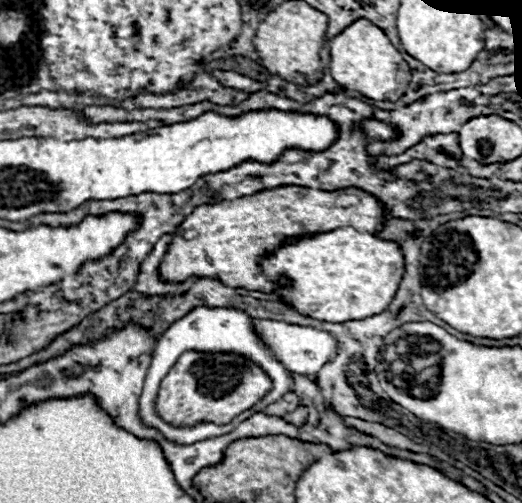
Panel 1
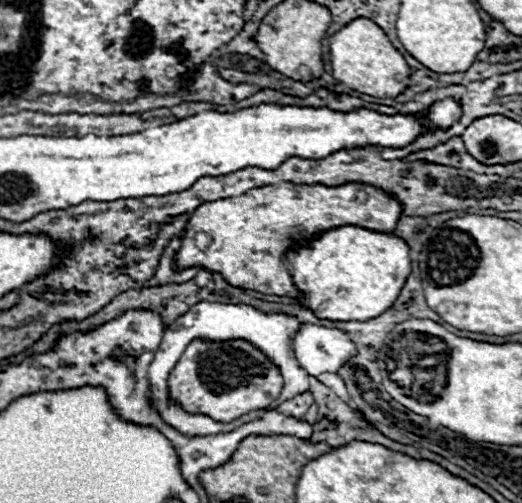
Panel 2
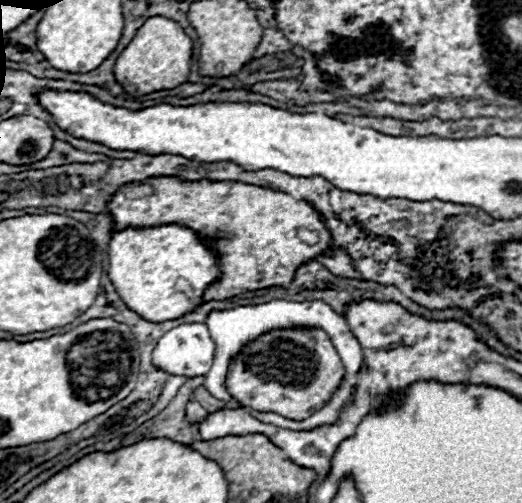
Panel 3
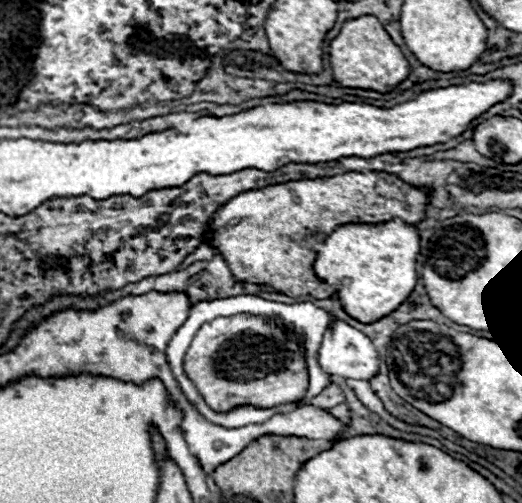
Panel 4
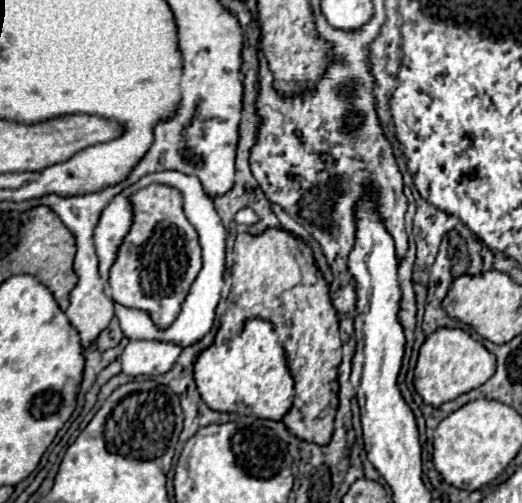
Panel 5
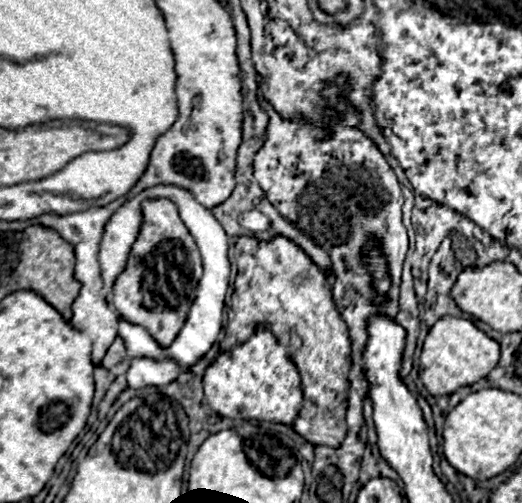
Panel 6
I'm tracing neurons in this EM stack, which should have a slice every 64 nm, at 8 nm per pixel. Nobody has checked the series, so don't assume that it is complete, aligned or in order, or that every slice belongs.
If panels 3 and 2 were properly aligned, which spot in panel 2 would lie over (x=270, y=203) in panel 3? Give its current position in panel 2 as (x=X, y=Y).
(x=251, y=203)

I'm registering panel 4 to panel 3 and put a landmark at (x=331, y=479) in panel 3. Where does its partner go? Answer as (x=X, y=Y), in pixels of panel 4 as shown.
(x=190, y=479)

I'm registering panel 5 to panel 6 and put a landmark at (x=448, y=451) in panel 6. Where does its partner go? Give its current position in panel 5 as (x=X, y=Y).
(x=437, y=460)

